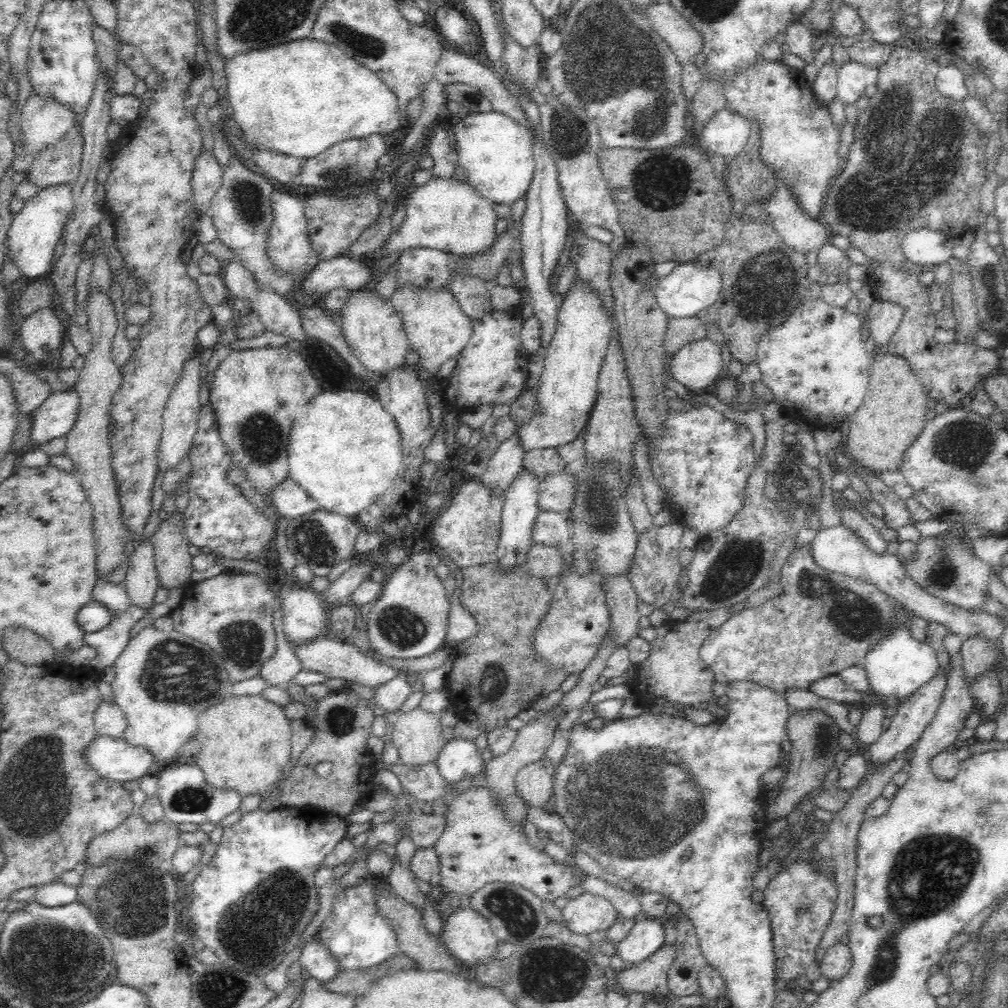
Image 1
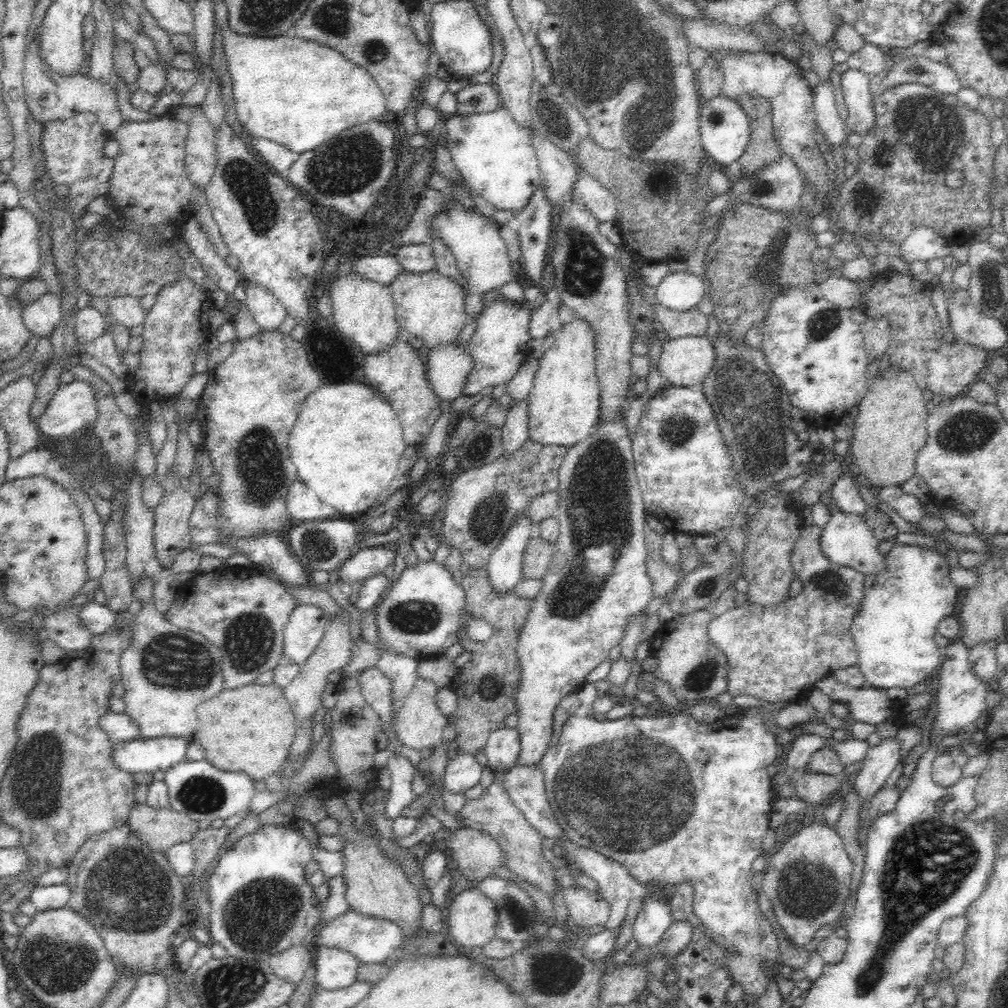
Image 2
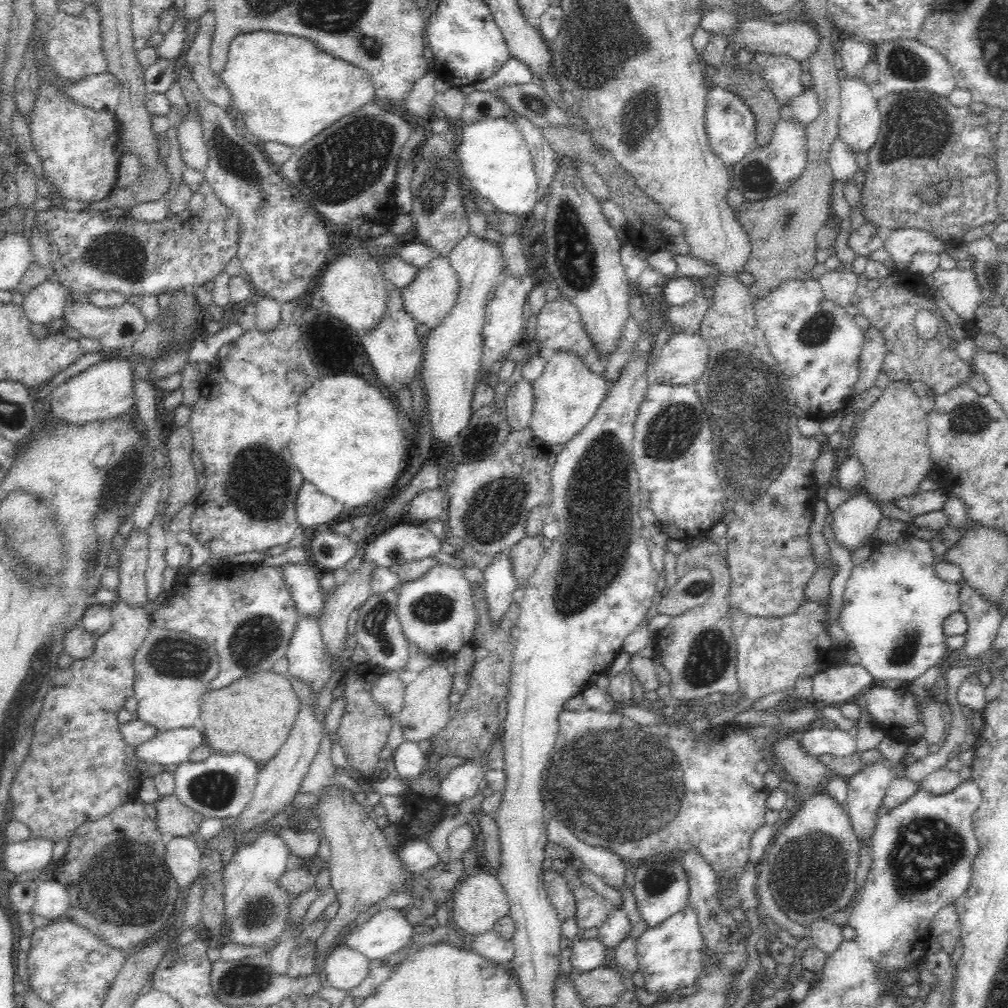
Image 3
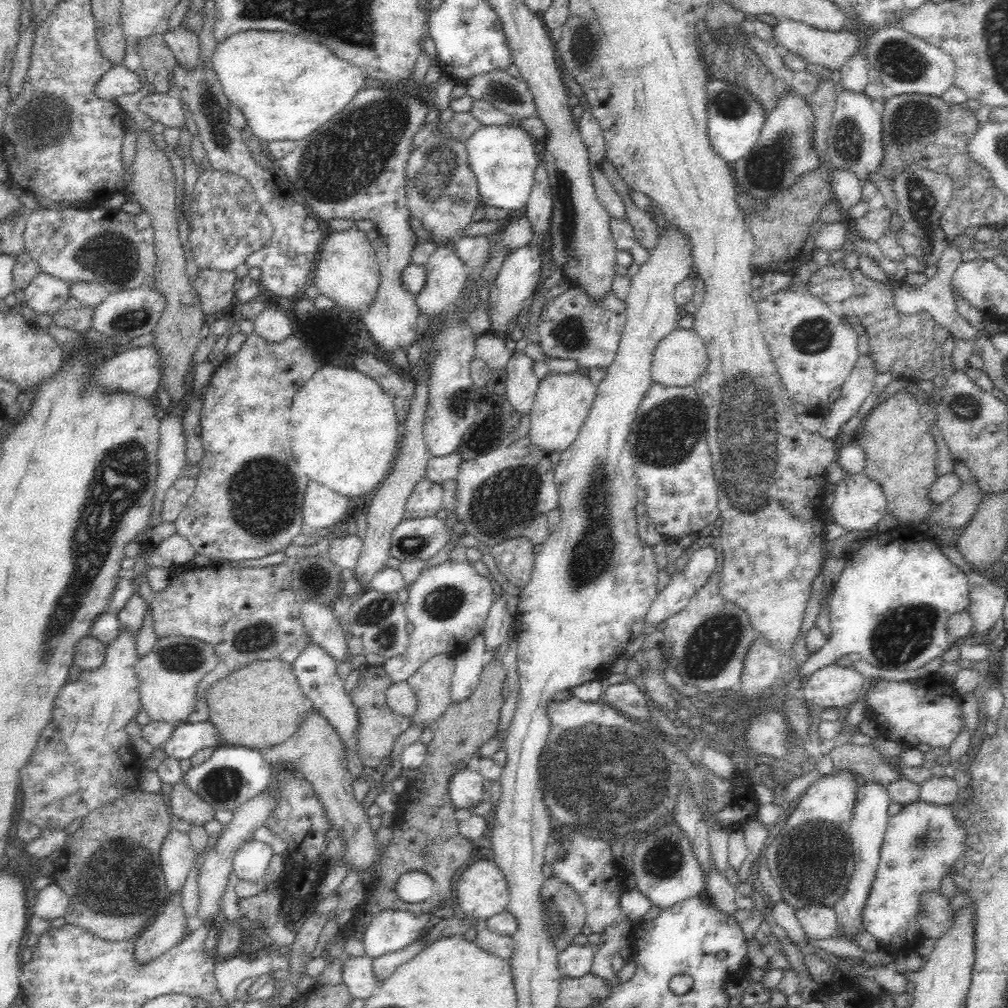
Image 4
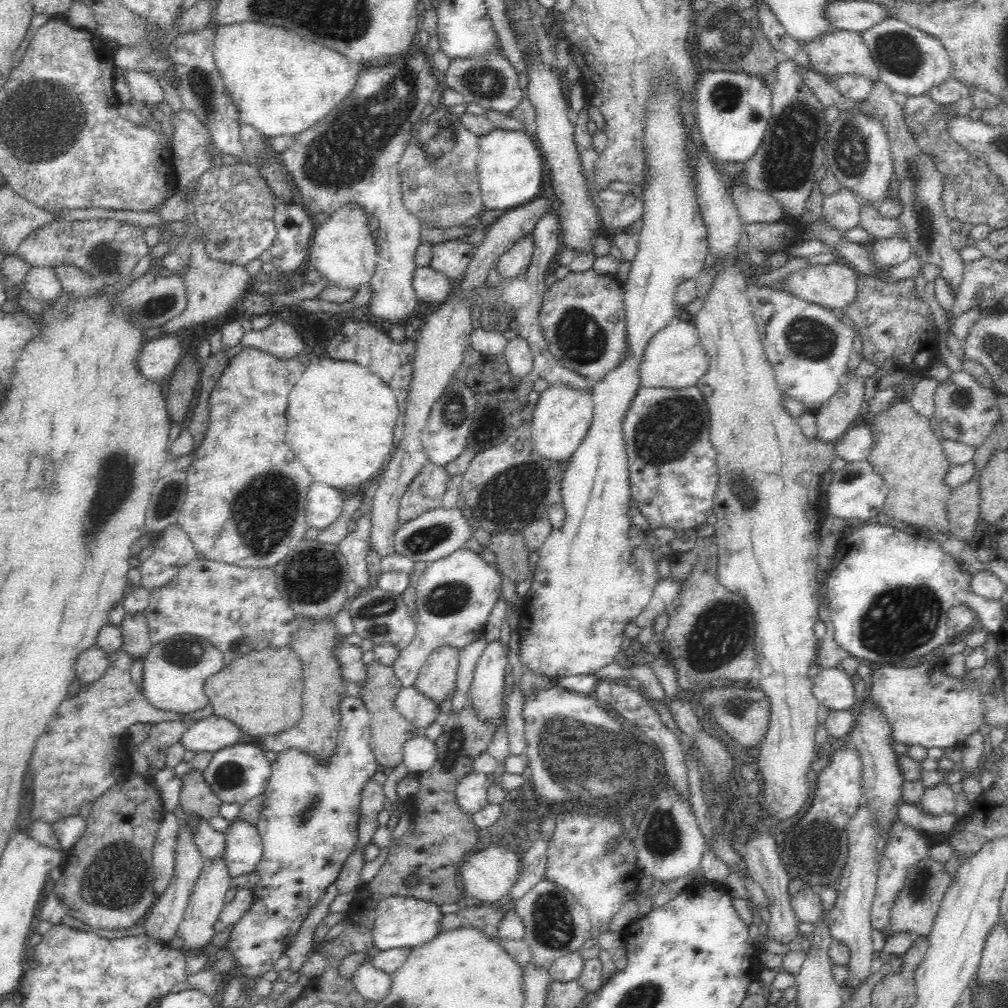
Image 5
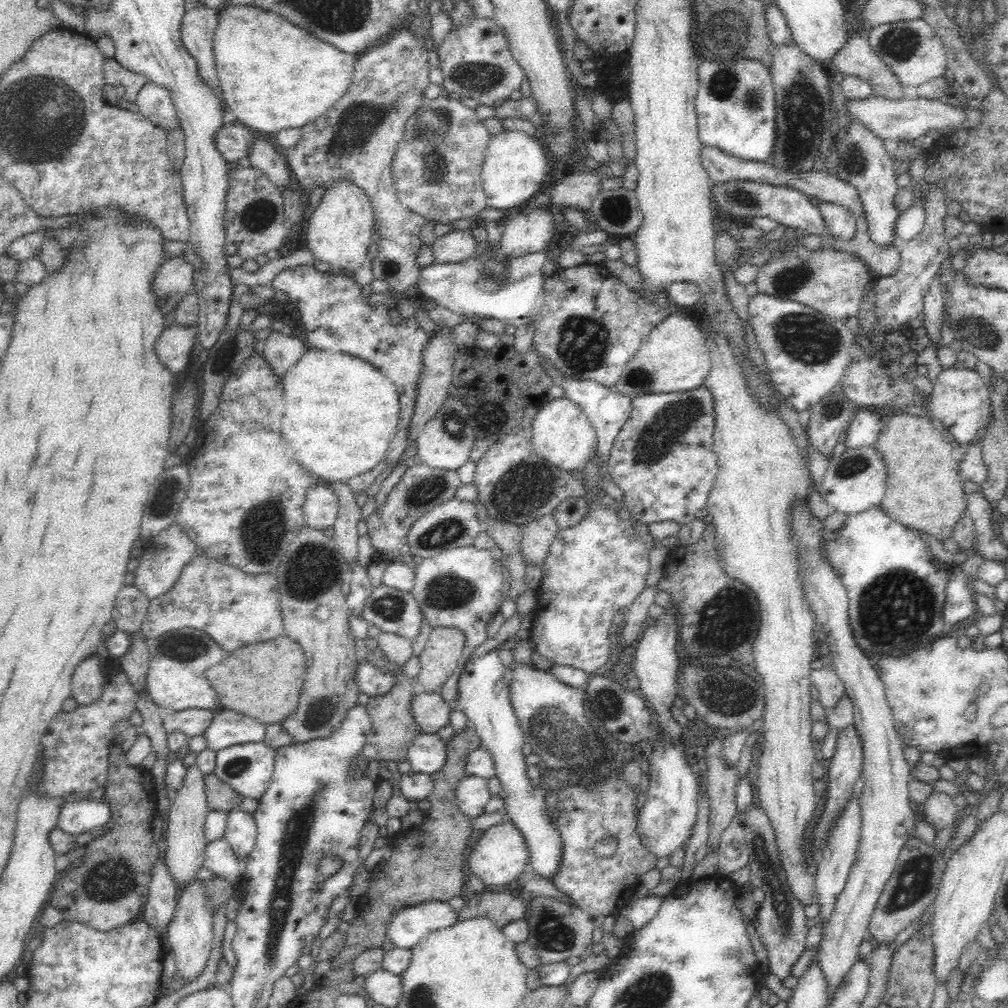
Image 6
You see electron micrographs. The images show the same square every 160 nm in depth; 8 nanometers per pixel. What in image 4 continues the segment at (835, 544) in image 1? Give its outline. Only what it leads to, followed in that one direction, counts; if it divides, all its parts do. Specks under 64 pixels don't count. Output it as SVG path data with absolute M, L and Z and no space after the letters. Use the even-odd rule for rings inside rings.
M863 472L846 474L836 482L833 494L833 523L846 532L871 533L887 513L882 487Z

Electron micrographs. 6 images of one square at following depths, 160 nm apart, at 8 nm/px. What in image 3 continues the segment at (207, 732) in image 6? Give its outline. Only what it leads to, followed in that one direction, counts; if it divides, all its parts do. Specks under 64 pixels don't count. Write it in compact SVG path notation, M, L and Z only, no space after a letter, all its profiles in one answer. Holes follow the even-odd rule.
M200 725L190 728L175 728L159 731L150 740L134 747L138 760L168 766L180 764L189 759L191 751L204 745L204 733Z

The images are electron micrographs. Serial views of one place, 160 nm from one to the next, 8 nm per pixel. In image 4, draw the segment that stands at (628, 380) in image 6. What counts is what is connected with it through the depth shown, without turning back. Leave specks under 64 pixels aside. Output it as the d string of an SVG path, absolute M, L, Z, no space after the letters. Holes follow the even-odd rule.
M674 329L655 348L651 365L652 381L664 387L691 386L709 366L709 356L705 342L693 329Z

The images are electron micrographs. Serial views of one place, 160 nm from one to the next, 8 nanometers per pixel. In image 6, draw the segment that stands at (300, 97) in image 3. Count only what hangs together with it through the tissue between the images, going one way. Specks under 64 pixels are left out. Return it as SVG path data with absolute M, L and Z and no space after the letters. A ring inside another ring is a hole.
M225 5L213 41L218 80L225 104L238 123L263 136L301 127L322 116L346 94L356 58L314 38L272 12Z

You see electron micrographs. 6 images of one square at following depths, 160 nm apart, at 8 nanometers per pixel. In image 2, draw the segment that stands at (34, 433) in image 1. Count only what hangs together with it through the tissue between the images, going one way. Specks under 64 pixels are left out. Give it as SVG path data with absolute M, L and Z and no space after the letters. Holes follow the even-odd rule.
M75 379L70 384L61 384L46 411L36 423L42 435L58 440L66 439L82 431L86 426L93 426L97 417L94 390L81 379Z

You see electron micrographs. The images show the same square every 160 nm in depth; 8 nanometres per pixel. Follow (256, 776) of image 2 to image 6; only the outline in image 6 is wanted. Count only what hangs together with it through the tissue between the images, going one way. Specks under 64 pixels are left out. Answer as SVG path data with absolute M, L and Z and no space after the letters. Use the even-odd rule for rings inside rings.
M282 634L278 638L234 650L224 661L206 670L205 676L216 693L217 709L231 710L268 725L280 724L296 712L305 680L305 670L306 658L302 648Z

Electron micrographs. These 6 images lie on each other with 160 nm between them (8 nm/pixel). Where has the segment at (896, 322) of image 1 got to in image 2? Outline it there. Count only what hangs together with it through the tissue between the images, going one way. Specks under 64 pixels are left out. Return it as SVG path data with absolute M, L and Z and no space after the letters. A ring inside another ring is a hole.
M868 316L861 324L863 341L870 359L880 358L887 352L891 341L890 316Z

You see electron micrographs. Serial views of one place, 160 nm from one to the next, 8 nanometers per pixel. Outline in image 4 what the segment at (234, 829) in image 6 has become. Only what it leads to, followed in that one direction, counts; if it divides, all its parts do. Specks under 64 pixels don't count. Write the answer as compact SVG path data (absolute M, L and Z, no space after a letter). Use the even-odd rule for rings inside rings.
M253 838L236 851L233 872L238 879L256 884L264 880L272 858L274 858L274 852L270 846Z

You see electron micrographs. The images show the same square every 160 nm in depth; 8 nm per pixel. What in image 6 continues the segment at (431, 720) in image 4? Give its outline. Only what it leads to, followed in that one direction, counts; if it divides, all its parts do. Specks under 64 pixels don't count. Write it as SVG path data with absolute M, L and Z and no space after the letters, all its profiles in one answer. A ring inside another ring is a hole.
M454 627L432 629L420 656L421 669L416 678L424 692L438 693L456 670L464 650L464 636Z

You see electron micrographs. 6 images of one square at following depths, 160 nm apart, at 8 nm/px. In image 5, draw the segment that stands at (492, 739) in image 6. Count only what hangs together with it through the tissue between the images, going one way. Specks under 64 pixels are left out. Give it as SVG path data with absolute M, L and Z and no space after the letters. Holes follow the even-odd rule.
M500 640L488 641L474 671L469 688L469 702L484 722L502 722L505 716L502 696L508 683L504 679L507 665L506 648Z

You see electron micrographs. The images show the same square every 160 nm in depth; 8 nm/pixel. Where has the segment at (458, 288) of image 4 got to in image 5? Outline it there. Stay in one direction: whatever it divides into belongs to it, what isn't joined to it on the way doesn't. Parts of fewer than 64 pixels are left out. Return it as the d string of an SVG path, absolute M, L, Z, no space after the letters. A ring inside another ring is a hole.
M464 239L447 240L433 245L428 266L456 282L461 280L468 268L474 251L475 248L470 247Z

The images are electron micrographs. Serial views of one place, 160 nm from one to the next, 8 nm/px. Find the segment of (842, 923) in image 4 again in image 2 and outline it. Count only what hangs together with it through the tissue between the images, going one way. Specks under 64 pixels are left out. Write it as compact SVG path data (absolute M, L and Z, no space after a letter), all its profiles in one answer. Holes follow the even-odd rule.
M884 738L876 744L869 746L866 756L862 760L862 768L856 772L856 776L852 779L853 787L864 800L871 800L873 794L885 787L894 778L894 770L898 766L901 758L901 744L897 738Z

